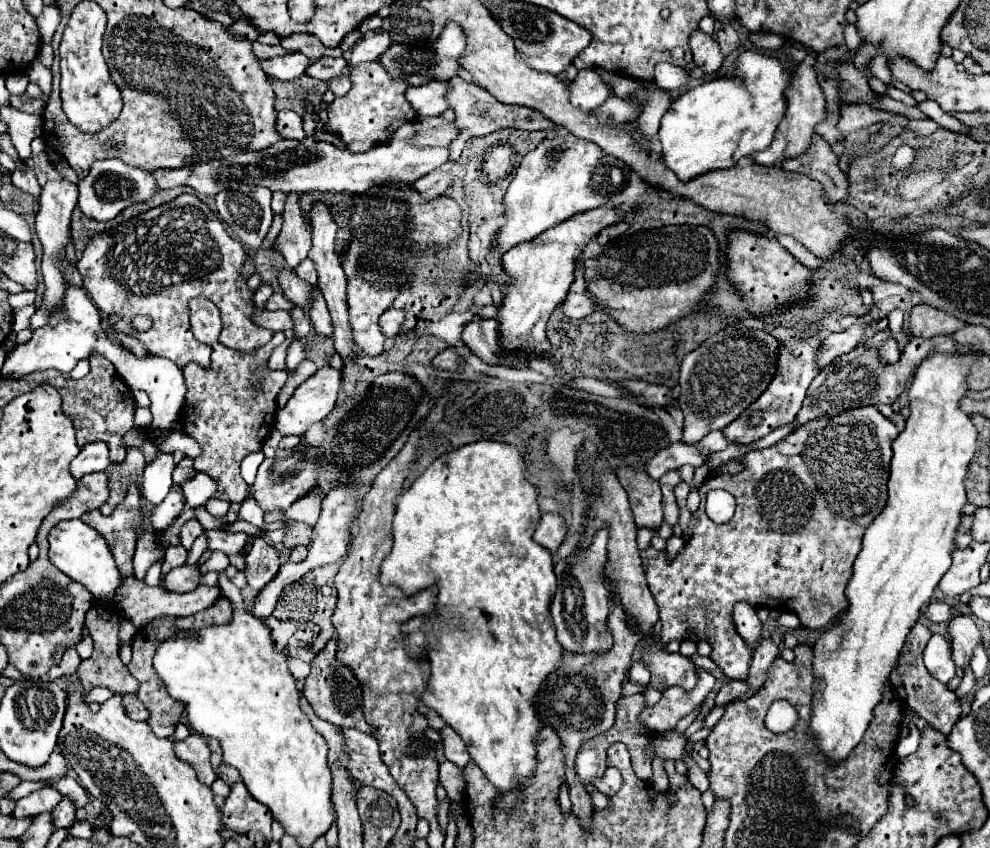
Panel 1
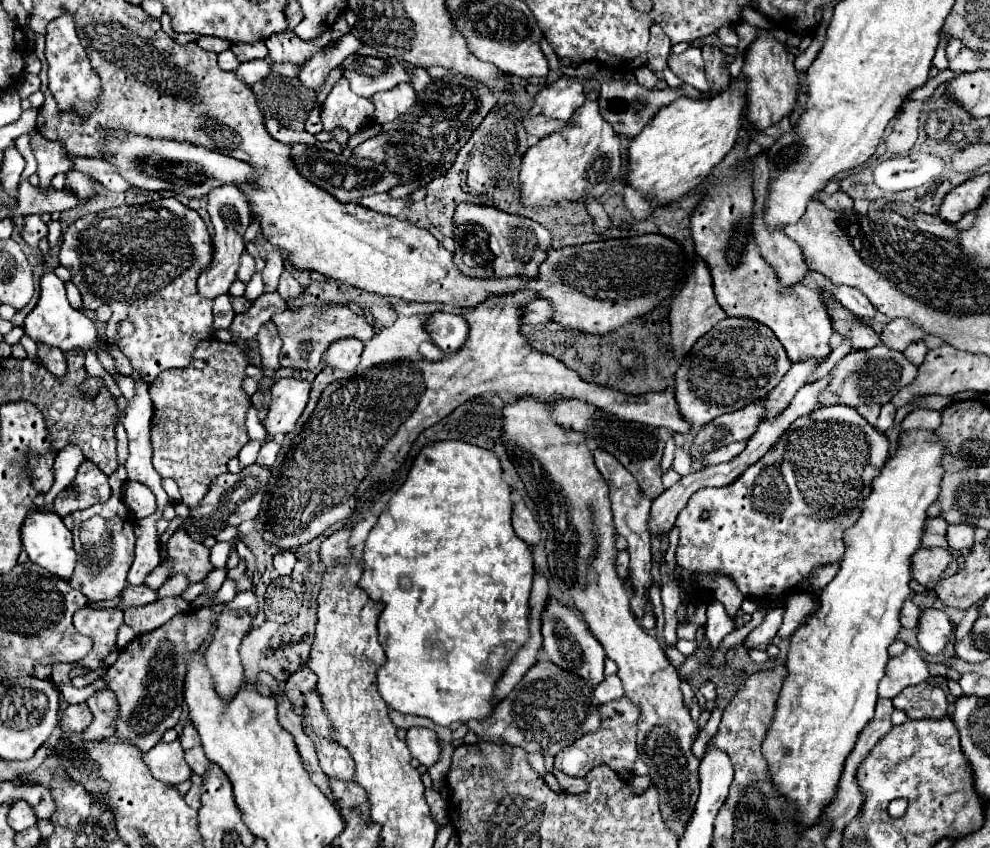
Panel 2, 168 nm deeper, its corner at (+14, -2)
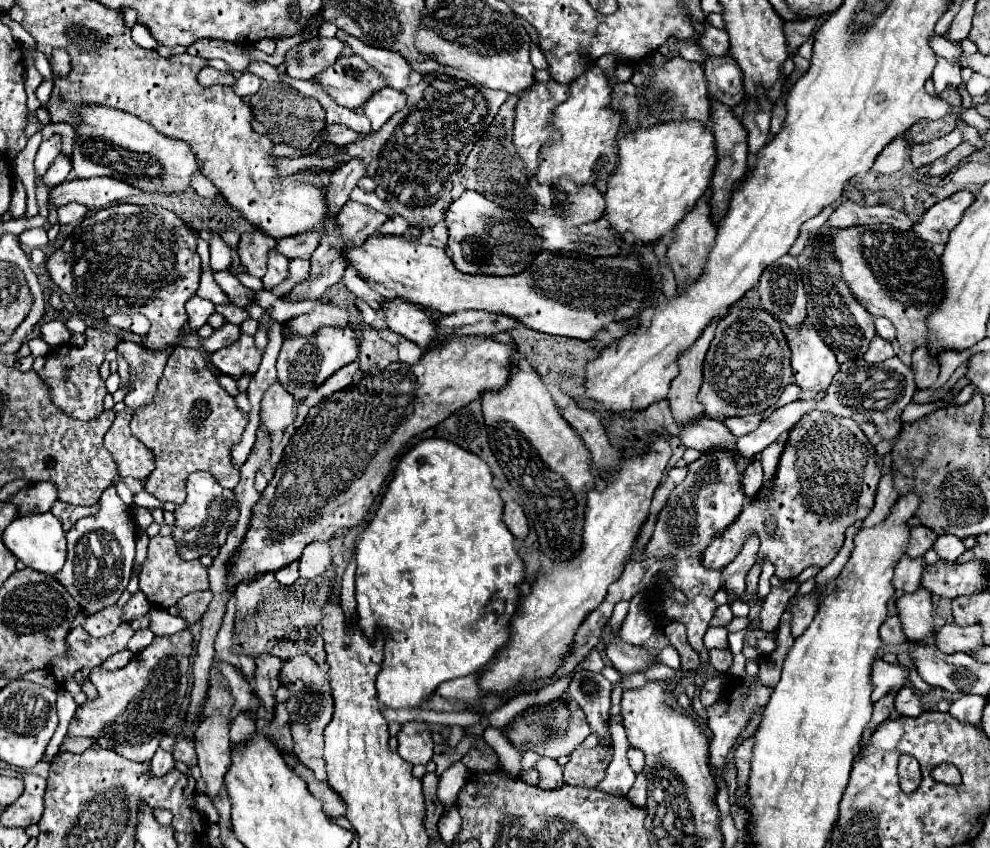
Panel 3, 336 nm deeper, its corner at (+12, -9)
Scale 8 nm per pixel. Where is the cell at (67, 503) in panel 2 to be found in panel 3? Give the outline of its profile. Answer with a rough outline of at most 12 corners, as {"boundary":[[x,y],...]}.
{"boundary":[[56,502],[50,510],[68,532],[78,518],[98,512],[98,504]]}

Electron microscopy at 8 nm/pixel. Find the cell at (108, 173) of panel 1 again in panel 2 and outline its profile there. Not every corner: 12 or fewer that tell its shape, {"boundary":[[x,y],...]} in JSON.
{"boundary":[[74,169],[66,173],[70,187],[82,201],[104,189],[92,177]]}

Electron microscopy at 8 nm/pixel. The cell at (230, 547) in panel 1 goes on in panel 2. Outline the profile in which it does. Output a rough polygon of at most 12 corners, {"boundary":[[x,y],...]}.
{"boundary":[[178,529],[166,543],[168,577],[182,573],[200,583],[210,571],[210,551]]}

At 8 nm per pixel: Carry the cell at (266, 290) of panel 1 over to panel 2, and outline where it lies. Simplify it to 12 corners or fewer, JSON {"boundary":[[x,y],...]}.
{"boundary":[[240,257],[238,279],[248,283],[254,275],[254,257]]}

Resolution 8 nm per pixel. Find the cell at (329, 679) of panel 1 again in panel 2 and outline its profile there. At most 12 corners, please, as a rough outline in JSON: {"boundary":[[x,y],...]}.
{"boundary":[[302,665],[284,685],[298,715],[316,675]]}

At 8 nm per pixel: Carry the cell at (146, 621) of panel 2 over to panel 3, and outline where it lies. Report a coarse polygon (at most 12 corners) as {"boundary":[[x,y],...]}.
{"boundary":[[142,628],[128,642],[128,650],[138,654],[154,640],[150,628]]}

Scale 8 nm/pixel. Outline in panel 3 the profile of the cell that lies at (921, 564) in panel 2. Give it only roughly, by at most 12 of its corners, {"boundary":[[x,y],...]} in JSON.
{"boundary":[[902,556],[896,564],[894,588],[916,592],[926,568],[924,558]]}

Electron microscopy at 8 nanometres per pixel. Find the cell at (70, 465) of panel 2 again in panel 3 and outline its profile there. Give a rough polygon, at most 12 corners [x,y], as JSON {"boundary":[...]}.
{"boundary":[[54,482],[26,486],[12,498],[20,514],[50,512]]}

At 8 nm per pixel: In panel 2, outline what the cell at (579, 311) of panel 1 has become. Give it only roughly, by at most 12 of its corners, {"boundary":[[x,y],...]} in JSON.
{"boundary":[[544,299],[524,305],[522,323],[538,325],[552,319],[552,305]]}

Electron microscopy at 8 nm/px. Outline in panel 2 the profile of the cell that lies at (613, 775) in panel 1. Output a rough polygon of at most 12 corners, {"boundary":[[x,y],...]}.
{"boundary":[[554,769],[554,777],[568,793],[584,793],[586,779],[576,779]]}

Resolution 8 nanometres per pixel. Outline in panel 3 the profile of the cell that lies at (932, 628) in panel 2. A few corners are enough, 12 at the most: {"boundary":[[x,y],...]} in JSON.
{"boundary":[[920,588],[898,600],[908,640],[932,642],[936,620],[930,592]]}

